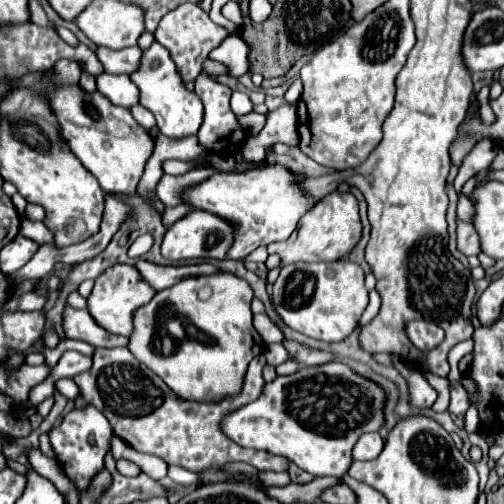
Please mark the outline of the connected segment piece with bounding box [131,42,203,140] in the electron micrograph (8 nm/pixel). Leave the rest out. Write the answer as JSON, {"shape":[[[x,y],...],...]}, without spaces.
{"shape":[[[153,42],[151,48],[143,52],[141,68],[131,74],[131,80],[137,84],[140,91],[139,104],[153,112],[157,126],[165,136],[169,136],[171,140],[181,140],[185,136],[195,136],[199,132],[203,122],[203,104],[193,92],[187,92],[183,88],[181,76],[177,74],[175,62],[171,60],[165,46]]]}

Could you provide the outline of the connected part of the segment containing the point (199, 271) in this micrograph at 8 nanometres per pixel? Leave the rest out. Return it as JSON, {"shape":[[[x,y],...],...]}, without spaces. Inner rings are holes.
{"shape":[[[139,260],[137,270],[141,272],[141,276],[159,292],[165,290],[173,284],[177,284],[179,280],[187,278],[187,276],[209,276],[209,274],[217,274],[221,272],[219,268],[215,268],[213,264],[201,262],[201,264],[187,264],[187,266],[161,266],[161,264],[153,264],[149,260]]]}

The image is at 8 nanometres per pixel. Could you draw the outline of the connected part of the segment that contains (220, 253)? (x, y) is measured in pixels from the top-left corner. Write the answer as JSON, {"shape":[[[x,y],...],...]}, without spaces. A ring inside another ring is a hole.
{"shape":[[[193,210],[167,228],[161,242],[161,254],[169,260],[189,260],[189,258],[219,258],[221,260],[225,258],[225,252],[229,250],[231,242],[233,242],[233,226],[229,222],[225,222],[223,218],[215,214]]]}

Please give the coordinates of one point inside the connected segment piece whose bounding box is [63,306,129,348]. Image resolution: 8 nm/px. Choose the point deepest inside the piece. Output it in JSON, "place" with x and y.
{"place":[78,324]}

